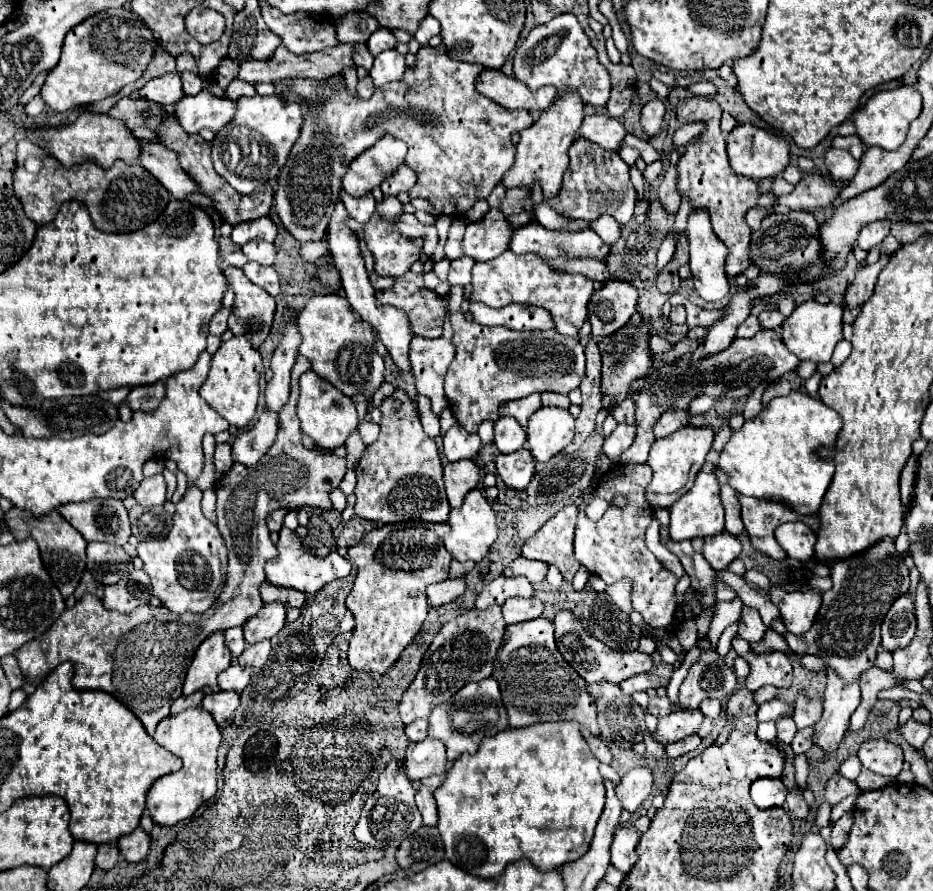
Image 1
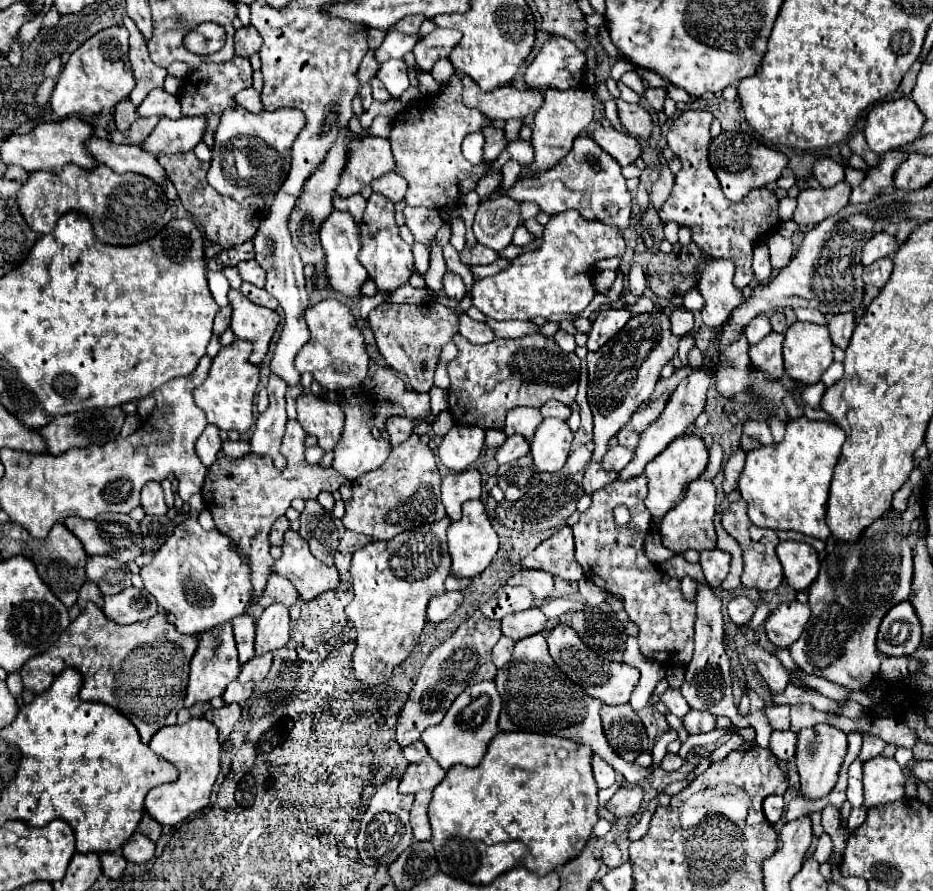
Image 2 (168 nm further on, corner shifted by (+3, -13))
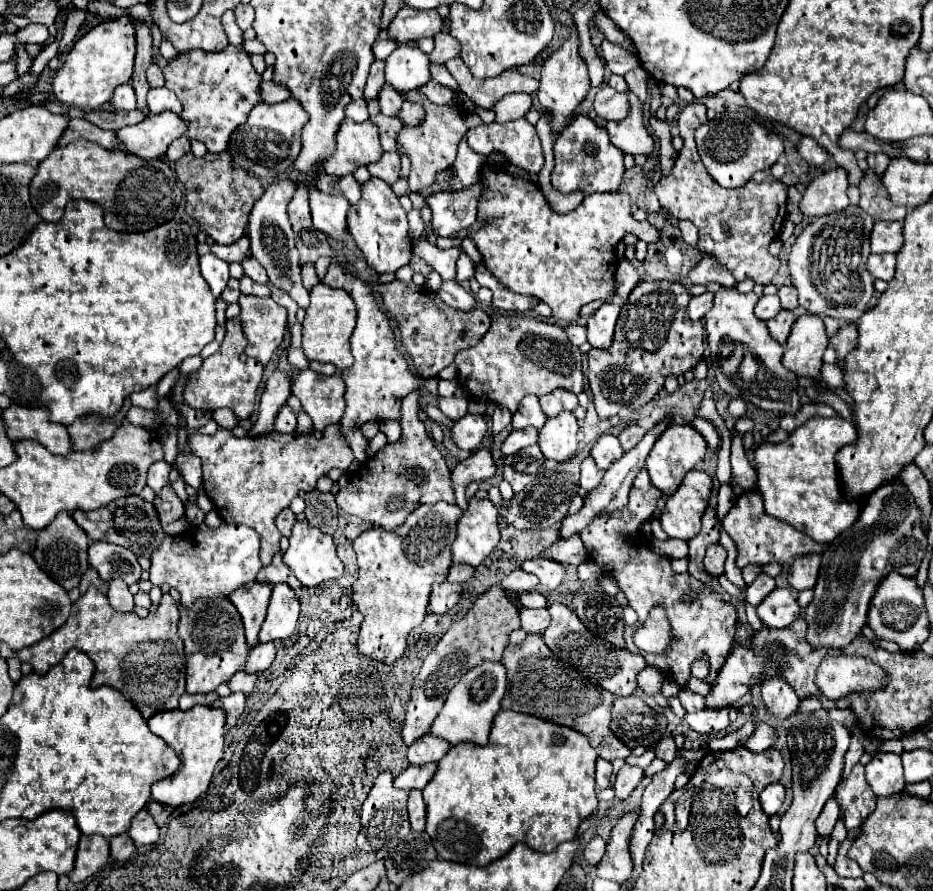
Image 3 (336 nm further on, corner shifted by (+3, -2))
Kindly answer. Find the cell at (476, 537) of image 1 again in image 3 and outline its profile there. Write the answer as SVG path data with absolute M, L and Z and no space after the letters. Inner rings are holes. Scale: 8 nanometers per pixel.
M471 498L469 508L457 524L457 538L451 546L453 564L469 564L477 568L493 552L499 538L495 504L487 498Z

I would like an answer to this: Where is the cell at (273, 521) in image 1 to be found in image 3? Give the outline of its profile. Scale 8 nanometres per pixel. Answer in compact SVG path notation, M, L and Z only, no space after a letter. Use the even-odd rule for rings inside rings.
M285 508L285 510L277 516L275 524L277 524L279 532L289 538L289 536L291 536L291 528L293 528L293 524L295 524L295 514L293 514L289 508Z

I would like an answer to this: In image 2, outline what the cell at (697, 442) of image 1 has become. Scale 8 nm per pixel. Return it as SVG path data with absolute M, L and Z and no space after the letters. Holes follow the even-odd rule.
M681 435L673 445L669 445L663 453L659 453L647 467L645 477L649 481L649 493L645 497L645 507L651 511L653 519L665 517L667 511L677 507L687 491L687 485L695 481L707 467L707 447L697 435Z

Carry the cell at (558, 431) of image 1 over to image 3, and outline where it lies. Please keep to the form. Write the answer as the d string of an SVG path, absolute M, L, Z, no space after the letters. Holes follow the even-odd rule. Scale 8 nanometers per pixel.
M559 414L557 418L549 418L539 430L539 448L545 458L555 462L567 462L575 456L577 434L579 426L575 414Z

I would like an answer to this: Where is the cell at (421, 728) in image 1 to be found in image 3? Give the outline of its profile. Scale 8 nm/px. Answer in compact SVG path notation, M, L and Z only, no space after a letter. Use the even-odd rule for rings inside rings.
M425 734L413 746L409 746L407 760L409 764L415 764L415 766L421 766L427 762L439 762L447 754L447 750L449 750L449 742L445 742L443 738Z

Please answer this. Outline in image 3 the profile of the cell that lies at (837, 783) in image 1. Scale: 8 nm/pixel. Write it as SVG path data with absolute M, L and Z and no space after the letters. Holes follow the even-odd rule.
M833 796L825 804L823 812L817 818L817 834L819 836L829 836L831 830L833 830L833 826L835 826L835 822L837 822L837 818L839 818L839 810L837 810L837 802L835 802L835 796Z

